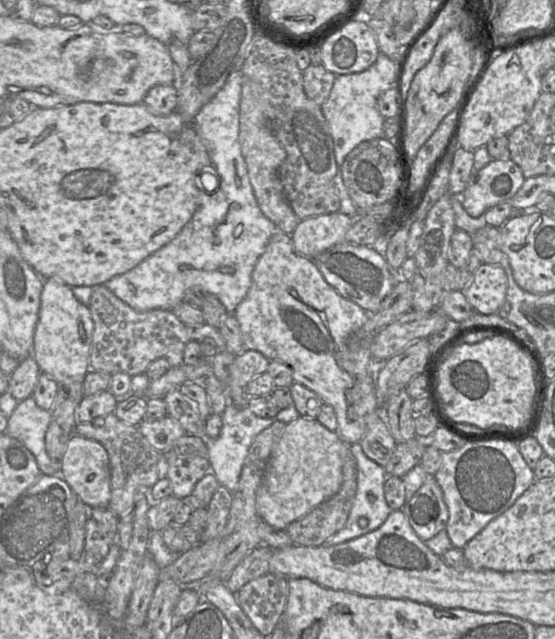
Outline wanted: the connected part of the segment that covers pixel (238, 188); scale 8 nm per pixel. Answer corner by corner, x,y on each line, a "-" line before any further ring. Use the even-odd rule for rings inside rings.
241,71
231,74
224,86
208,101
193,119
193,126
205,144
219,180
219,190
209,195
202,191
201,204
191,220
167,245
151,254
130,271
114,276
105,285
119,299
138,312
162,309
173,311
184,302
189,289
199,289
213,294
224,305
228,314
234,314
237,306
246,297
252,273
259,258
264,254
270,239
277,233
277,226
260,210
249,179
248,169
239,141
240,99
243,84

